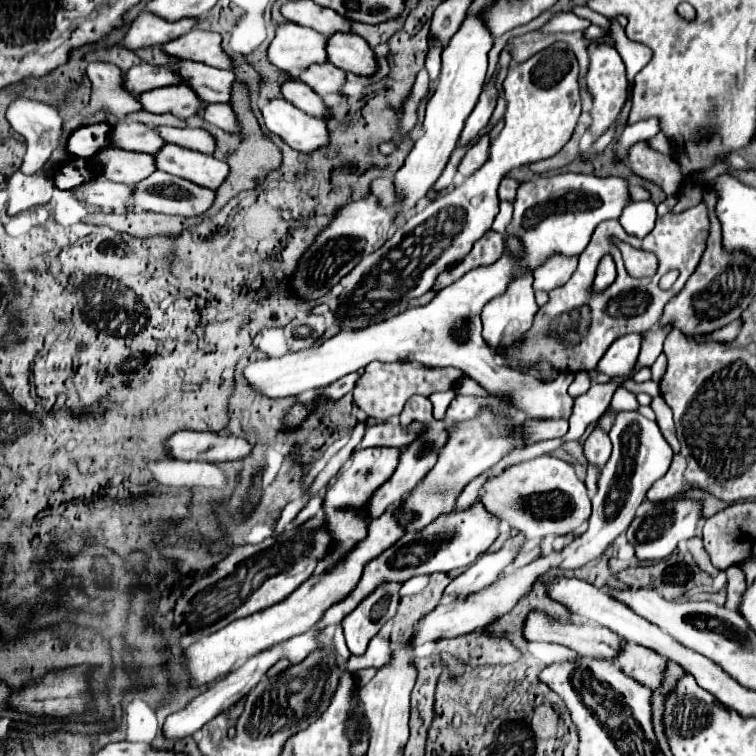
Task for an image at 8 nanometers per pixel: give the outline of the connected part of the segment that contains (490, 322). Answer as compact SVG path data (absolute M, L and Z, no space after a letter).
M519 274L519 278L507 286L507 290L503 292L503 296L495 296L481 314L483 320L483 338L487 340L489 348L501 348L501 346L509 346L513 344L517 338L521 338L523 332L527 332L531 328L533 316L539 310L535 296L533 296L533 274Z

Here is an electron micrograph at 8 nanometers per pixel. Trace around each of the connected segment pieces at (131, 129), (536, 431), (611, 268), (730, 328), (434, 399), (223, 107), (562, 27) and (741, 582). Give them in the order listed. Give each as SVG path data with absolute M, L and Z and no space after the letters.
M119 122L111 130L111 144L115 148L133 150L133 152L147 152L155 154L155 150L161 150L163 138L159 138L157 128L139 124L139 122Z
M525 420L525 434L533 438L533 442L547 438L563 438L569 430L565 420Z
M605 254L599 262L593 288L595 288L595 290L603 290L603 288L607 288L613 280L615 280L615 262L609 254Z
M731 322L731 324L715 330L713 338L717 338L717 340L733 340L737 336L737 332L739 332L739 322Z
M447 390L447 392L435 392L429 396L431 404L433 404L433 418L435 420L445 420L445 410L451 404L451 400L455 398L455 390Z
M207 104L201 110L201 118L205 118L207 122L215 124L217 128L221 128L225 132L235 134L235 130L239 130L239 122L235 118L231 104Z
M557 12L541 30L543 32L575 32L585 30L589 26L589 20L575 16L573 12Z
M729 568L727 570L727 578L729 578L729 584L727 584L727 604L737 608L743 594L745 594L745 574L741 572L741 568Z

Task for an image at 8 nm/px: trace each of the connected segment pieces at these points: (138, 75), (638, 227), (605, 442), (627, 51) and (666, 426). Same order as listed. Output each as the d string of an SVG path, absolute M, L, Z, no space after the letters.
M137 64L125 72L125 88L135 94L143 94L147 90L175 86L175 84L179 84L179 78L175 78L175 74L171 74L171 70L167 70L165 66Z
M647 200L647 202L631 202L623 210L619 222L627 234L643 238L653 230L655 218L657 218L657 206L651 200Z
M595 428L585 440L585 456L591 464L603 468L611 456L611 440L603 428Z
M613 18L611 20L611 30L613 30L613 42L615 42L615 48L617 52L621 54L625 66L627 66L627 78L629 82L633 82L635 74L639 74L647 62L651 60L651 48L639 44L639 42L631 42L627 36L625 36L625 30L617 24L617 20Z
M661 396L653 397L651 408L653 408L655 414L657 414L657 424L659 424L659 428L661 428L663 438L669 442L669 446L673 448L673 452L679 452L679 442L677 442L677 436L675 436L675 426L673 426L673 412L671 412L671 408L663 402Z

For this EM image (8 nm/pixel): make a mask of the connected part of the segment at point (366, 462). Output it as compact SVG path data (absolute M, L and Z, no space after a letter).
M365 448L365 450L355 450L351 460L339 470L339 474L327 484L325 488L325 504L323 512L327 516L327 530L333 538L333 550L331 556L325 558L321 568L331 568L335 566L359 540L367 536L367 524L369 520L363 514L363 508L371 494L391 478L395 472L395 466L399 464L403 448Z

